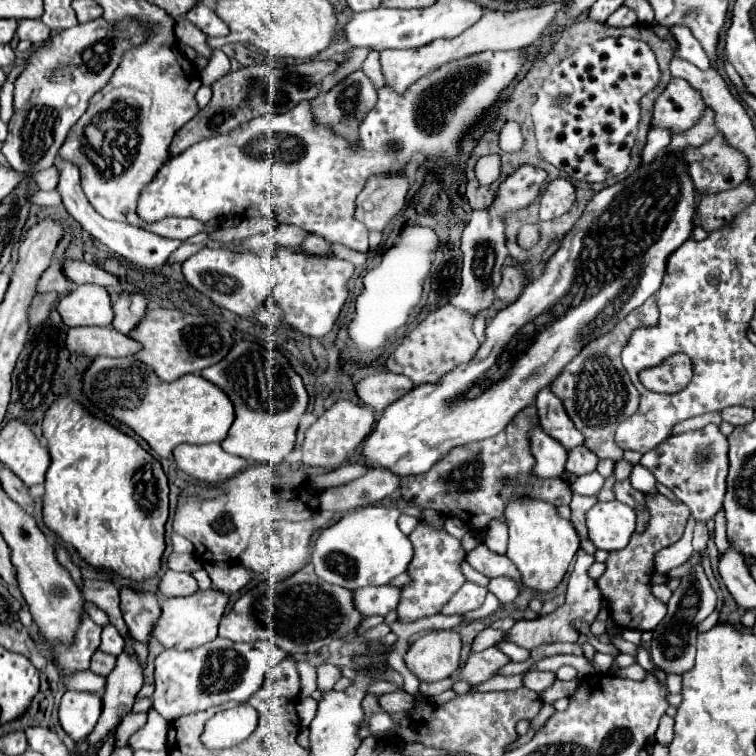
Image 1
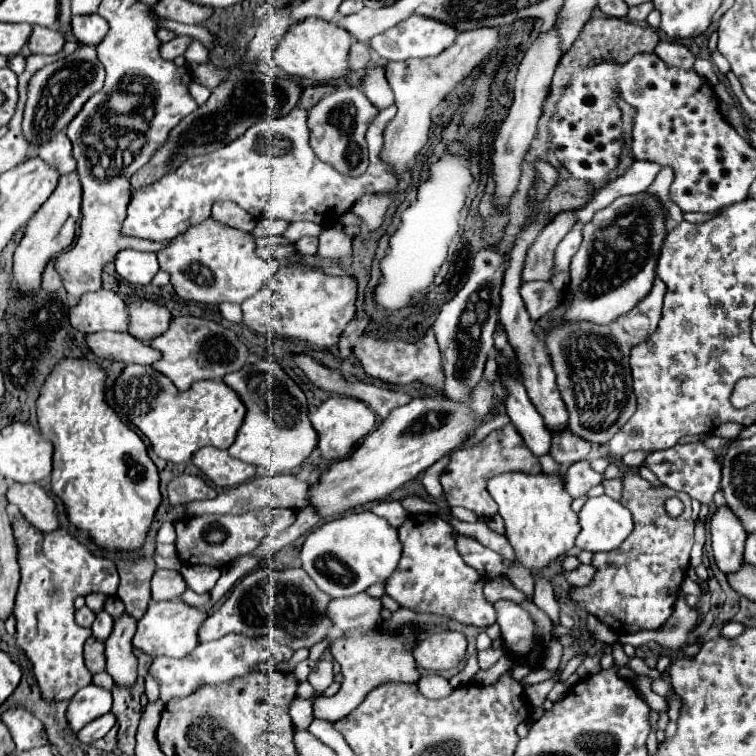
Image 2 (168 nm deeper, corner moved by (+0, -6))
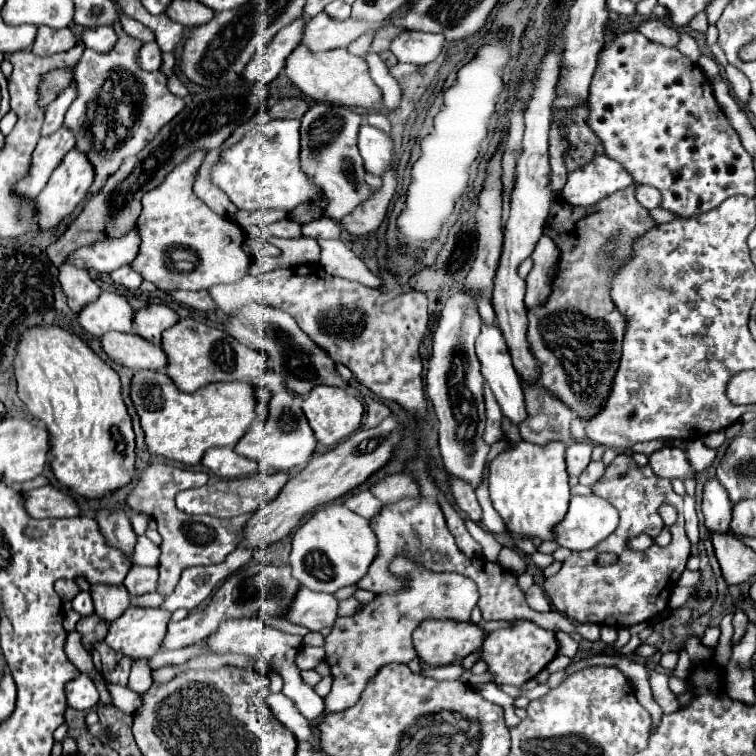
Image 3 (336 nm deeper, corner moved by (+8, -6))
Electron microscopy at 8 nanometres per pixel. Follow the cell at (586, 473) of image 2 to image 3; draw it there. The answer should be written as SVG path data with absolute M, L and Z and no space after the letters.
M573 442L567 448L567 472L569 476L581 476L585 466L591 462L593 446L589 442Z

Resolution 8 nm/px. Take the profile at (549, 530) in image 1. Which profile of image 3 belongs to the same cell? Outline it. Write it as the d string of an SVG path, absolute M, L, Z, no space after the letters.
M517 442L501 452L489 468L489 492L493 508L515 538L555 540L555 528L569 510L569 476L565 470L565 444L549 442L535 446Z

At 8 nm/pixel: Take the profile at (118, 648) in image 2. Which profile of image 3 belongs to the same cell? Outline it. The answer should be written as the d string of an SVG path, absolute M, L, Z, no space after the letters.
M91 586L91 596L95 614L99 614L99 618L105 618L105 622L113 622L113 618L121 616L131 606L131 598L125 586Z

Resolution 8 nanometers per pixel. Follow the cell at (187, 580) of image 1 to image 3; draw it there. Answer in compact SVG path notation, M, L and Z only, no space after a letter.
M131 566L127 578L125 578L125 588L131 592L131 596L141 596L147 592L157 590L157 568L145 568L145 566Z

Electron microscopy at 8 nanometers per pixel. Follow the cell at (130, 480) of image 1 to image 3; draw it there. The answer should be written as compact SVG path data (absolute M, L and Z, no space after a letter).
M57 326L27 330L13 366L19 398L33 418L47 426L51 470L57 482L89 500L125 488L135 474L135 434L121 400L117 372L81 338Z

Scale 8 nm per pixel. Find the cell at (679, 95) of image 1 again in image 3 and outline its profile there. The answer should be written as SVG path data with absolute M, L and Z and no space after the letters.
M641 32L619 34L599 58L589 88L589 108L589 126L603 142L605 156L625 166L637 184L659 188L663 194L661 208L691 218L717 208L731 196L755 196L753 158L729 126L707 76L677 48L653 44Z

